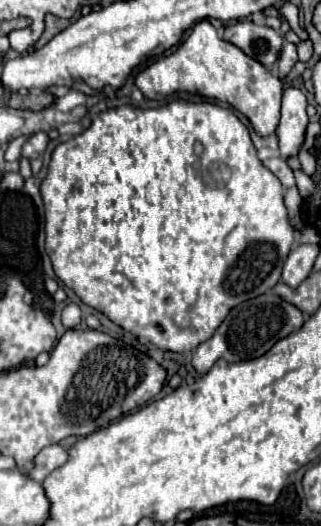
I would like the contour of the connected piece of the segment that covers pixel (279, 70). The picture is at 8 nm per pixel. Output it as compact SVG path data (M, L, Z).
M286 42L284 48L282 48L282 52L280 52L280 58L278 58L278 62L276 62L276 66L274 66L272 70L276 72L276 76L278 76L280 80L284 80L284 78L290 74L292 66L294 66L296 62L298 62L296 46L290 44L290 42Z

